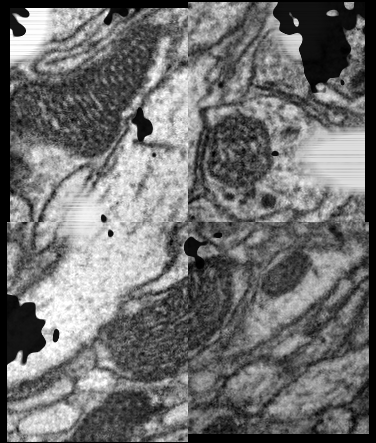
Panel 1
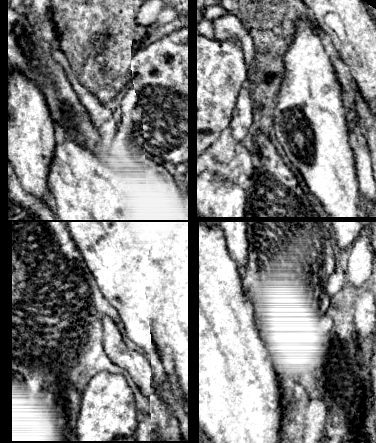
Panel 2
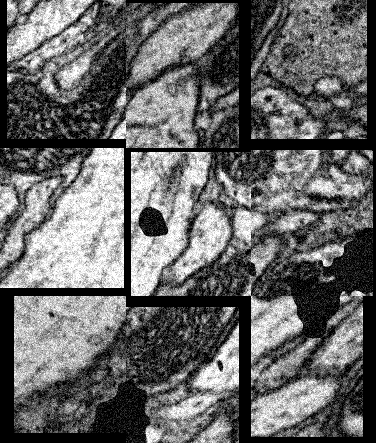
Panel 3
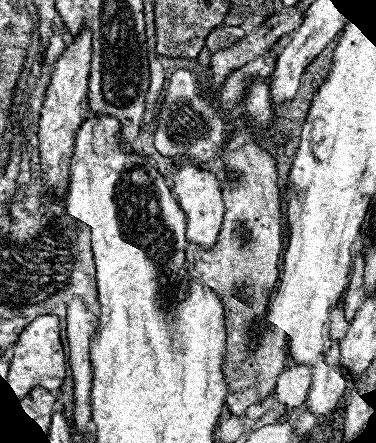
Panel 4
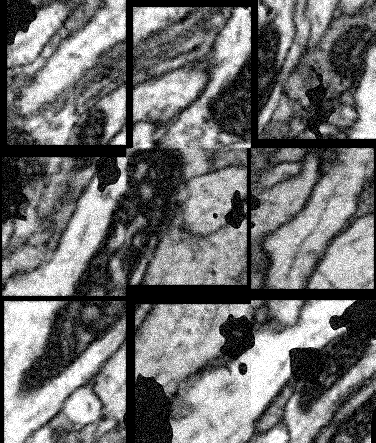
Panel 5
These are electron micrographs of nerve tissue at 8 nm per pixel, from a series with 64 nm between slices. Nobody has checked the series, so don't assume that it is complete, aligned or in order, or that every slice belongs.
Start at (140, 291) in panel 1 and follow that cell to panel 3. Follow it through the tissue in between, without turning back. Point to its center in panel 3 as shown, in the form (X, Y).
(209, 235)

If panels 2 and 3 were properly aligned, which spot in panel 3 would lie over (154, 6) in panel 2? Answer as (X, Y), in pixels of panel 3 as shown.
(340, 84)

